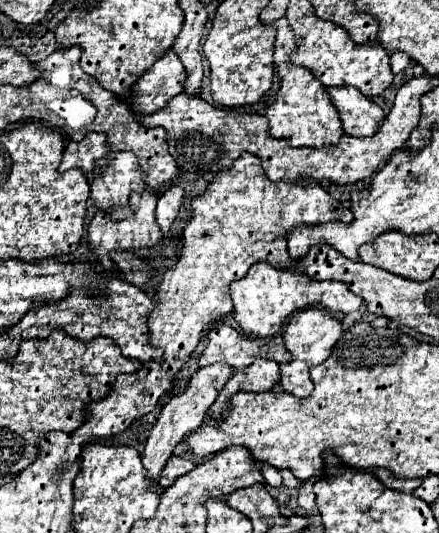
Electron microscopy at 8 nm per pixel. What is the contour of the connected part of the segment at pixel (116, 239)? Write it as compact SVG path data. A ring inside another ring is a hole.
M144 190L142 194L132 194L130 196L130 202L134 206L134 214L130 218L124 218L124 220L110 220L108 214L102 214L98 212L90 226L88 226L88 238L89 244L94 251L97 262L108 272L116 272L116 264L112 262L110 258L110 252L136 252L141 248L152 248L156 246L162 240L162 232L156 224L156 218L154 218L154 208L156 208L156 200L158 200L158 194L152 194L152 190Z

